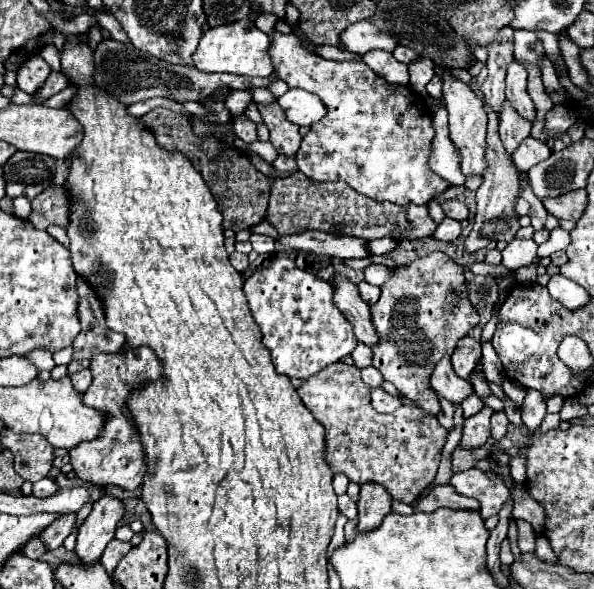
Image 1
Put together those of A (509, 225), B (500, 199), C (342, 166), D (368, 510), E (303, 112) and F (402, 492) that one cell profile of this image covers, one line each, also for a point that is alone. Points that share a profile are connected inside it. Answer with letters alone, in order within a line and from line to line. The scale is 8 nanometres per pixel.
A B
C
D
E
F

